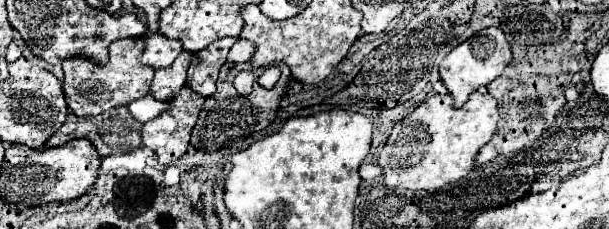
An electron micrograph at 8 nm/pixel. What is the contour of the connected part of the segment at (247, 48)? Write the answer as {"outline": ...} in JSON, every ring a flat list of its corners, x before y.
{"outline":[[238,39,238,41,232,45,230,53,228,53,228,63,244,63,244,61,248,61,250,53,254,53,254,45,252,45,250,41]]}

